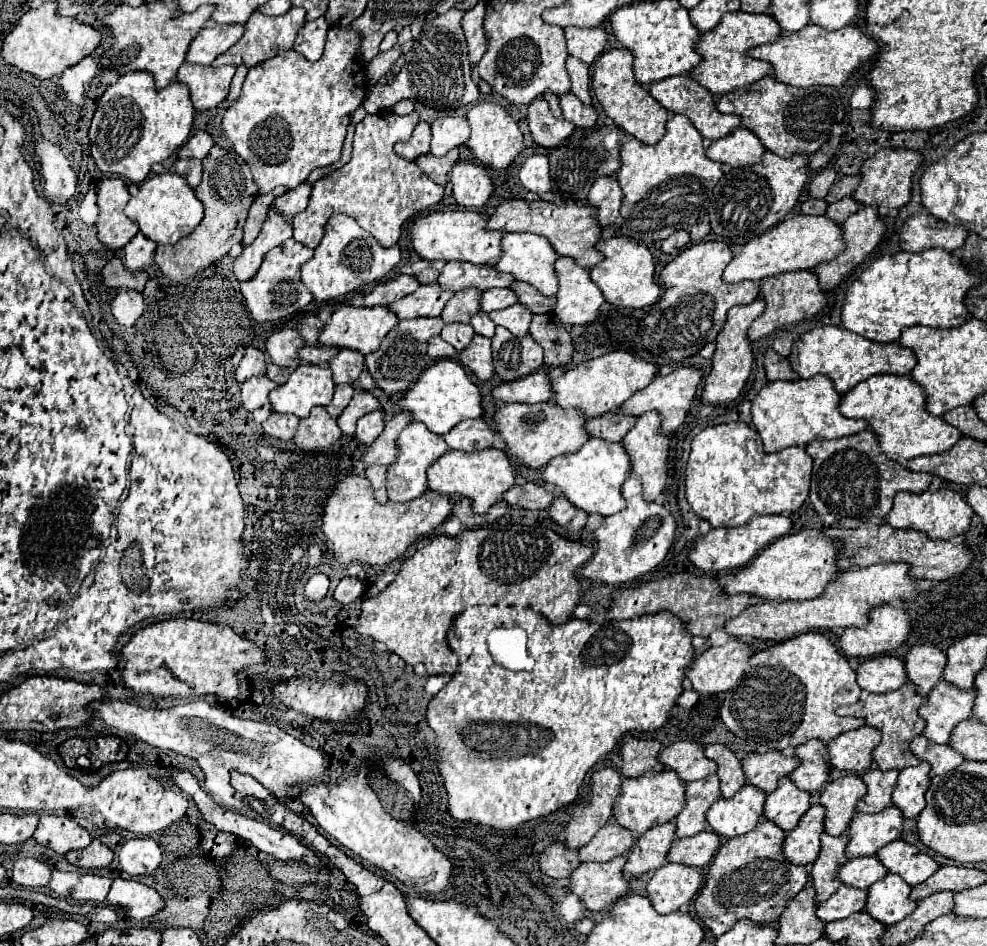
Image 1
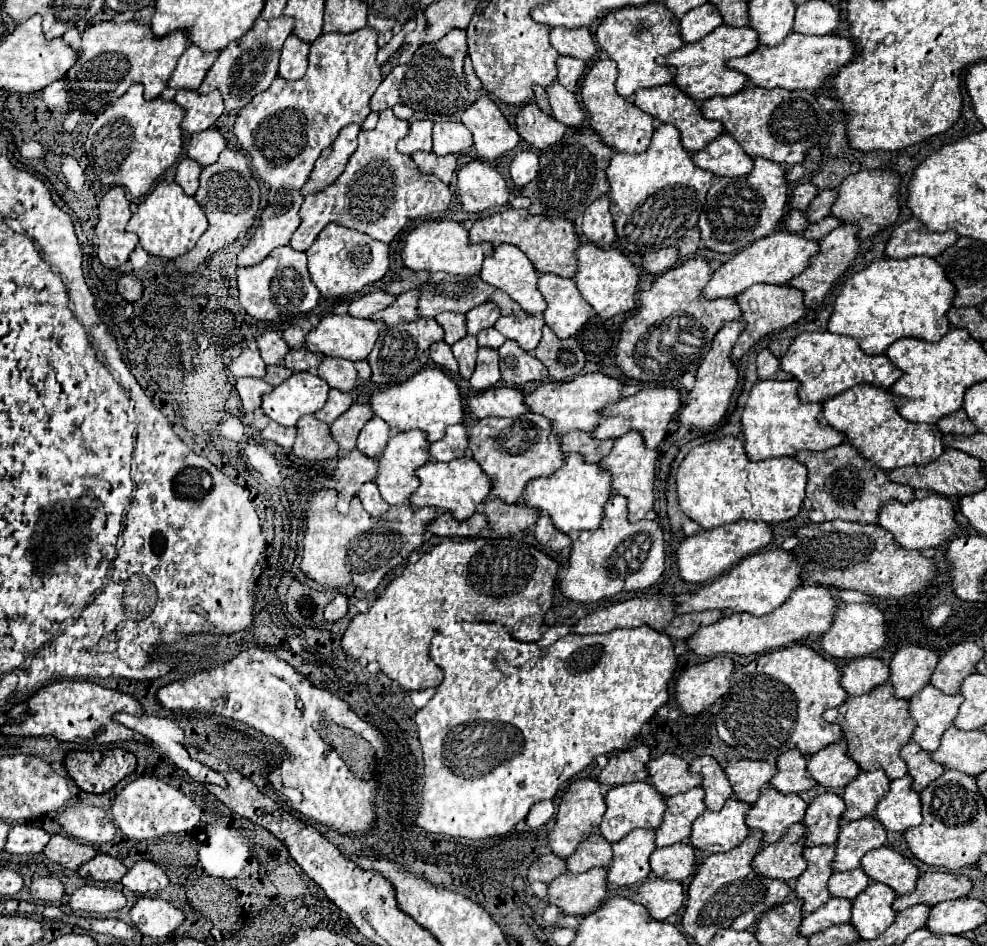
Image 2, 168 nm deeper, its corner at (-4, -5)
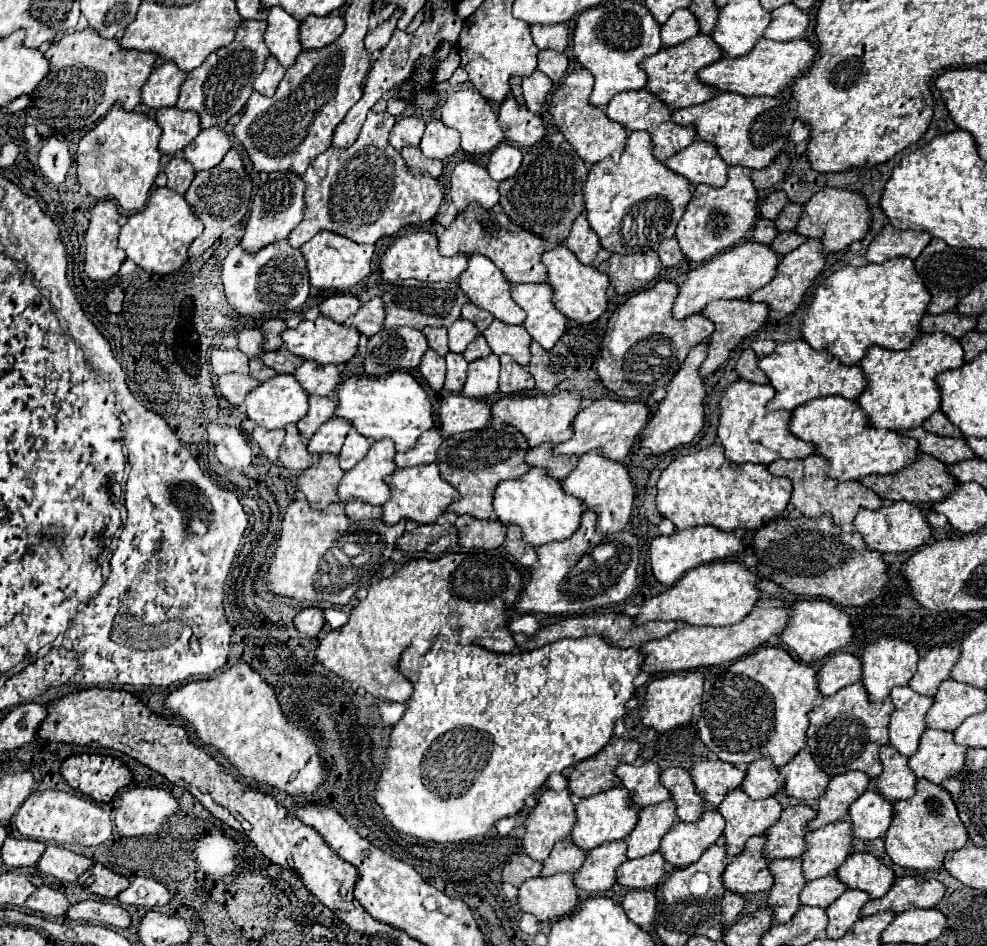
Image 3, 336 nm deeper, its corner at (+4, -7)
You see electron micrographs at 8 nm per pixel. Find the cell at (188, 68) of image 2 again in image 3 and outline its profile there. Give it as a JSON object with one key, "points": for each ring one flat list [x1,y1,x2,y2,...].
{"points":[[172,63,158,65,142,87,140,103,146,105,150,111,158,111,162,107,174,107,184,75,188,73,180,73,180,69,176,69,176,65]]}

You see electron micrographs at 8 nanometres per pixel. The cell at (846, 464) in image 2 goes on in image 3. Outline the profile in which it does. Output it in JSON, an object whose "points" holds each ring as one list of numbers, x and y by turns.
{"points":[[810,455,806,459,796,459,796,461,774,461,768,465,768,471,776,477,788,477,792,481,792,505,800,509,806,517,822,517,830,515,832,521,840,527,852,525,856,513,860,509,880,509,882,499,876,497,870,489,864,489,858,481,828,481,824,477,824,459]]}

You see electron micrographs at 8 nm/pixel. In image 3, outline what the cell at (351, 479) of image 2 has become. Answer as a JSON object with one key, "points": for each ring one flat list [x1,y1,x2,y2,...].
{"points":[[320,455,320,461,306,471,302,471,296,479,296,487,306,495,306,501,312,509,326,509,328,505,339,502,336,493,336,481,344,471,338,465,338,457]]}

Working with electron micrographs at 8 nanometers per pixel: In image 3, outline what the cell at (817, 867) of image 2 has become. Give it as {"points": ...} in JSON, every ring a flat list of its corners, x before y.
{"points":[[776,859,768,865,774,885,768,891,768,907,772,909,772,923,786,923,800,909,798,893,804,885,800,859]]}

